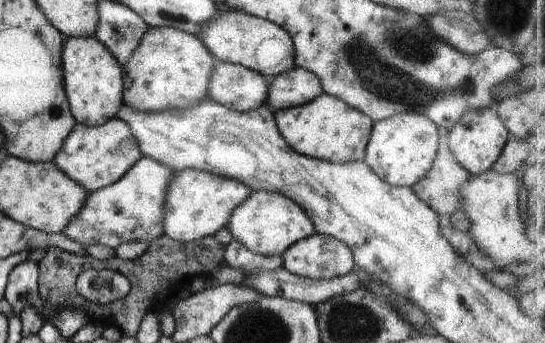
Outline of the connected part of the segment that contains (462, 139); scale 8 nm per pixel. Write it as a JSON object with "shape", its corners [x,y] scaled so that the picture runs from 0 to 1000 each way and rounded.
{"shape":[[[892,309],[892,315],[866,315],[866,321],[851,327],[848,344],[829,367],[822,414],[826,437],[844,484],[864,510],[873,513],[873,507],[903,490],[921,449],[921,434],[932,414],[934,397],[932,376],[925,367],[910,309]]]}

